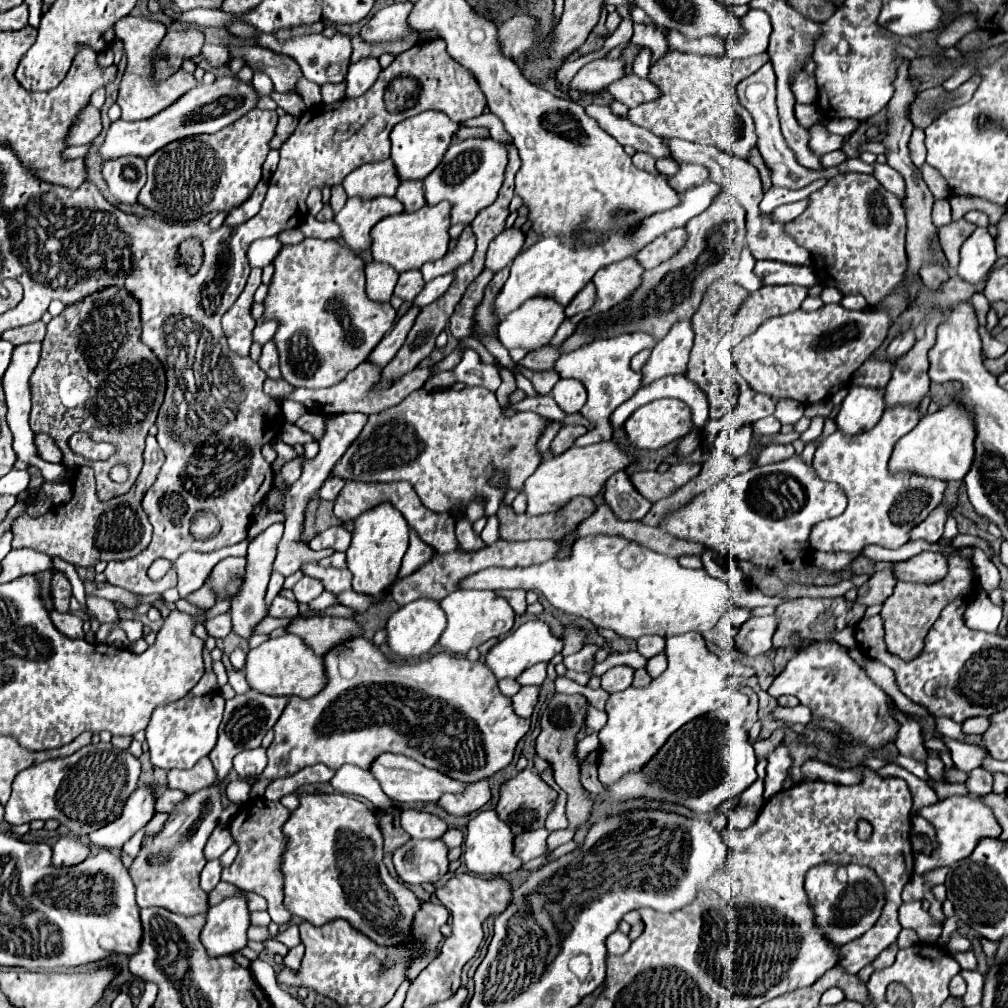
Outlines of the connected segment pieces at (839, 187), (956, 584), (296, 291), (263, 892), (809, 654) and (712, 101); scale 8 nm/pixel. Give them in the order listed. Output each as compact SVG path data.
M844 172L830 178L820 190L810 194L808 208L792 222L786 224L786 232L796 240L796 244L804 246L814 256L814 270L818 276L824 274L824 282L828 286L838 288L846 294L862 294L870 306L880 306L888 294L892 294L904 280L908 258L904 250L904 234L906 234L906 216L900 206L900 198L888 192L880 182L870 174L854 174Z
M948 556L948 574L936 584L908 584L898 582L892 596L884 602L882 618L884 618L884 630L886 630L886 648L894 656L900 656L902 660L914 660L924 650L924 636L928 634L930 626L936 622L940 612L948 602L952 602L958 594L970 594L974 592L974 574L970 560Z
M304 238L296 246L284 246L274 266L276 272L264 308L274 310L280 320L274 342L280 352L282 378L304 384L304 388L338 384L392 330L394 308L368 300L364 292L364 260L338 242Z
M250 800L242 806L242 810L232 818L230 832L234 842L240 846L240 852L232 866L224 868L221 880L230 882L242 890L256 892L268 900L268 914L272 916L272 922L276 924L288 924L292 920L292 914L284 908L284 876L280 872L280 860L286 848L286 836L282 832L284 820L288 820L290 810L286 810L280 802L270 800Z
M816 642L810 646L800 646L798 654L788 662L784 672L774 678L772 686L768 688L768 694L770 696L782 696L782 694L796 696L800 704L810 706L814 716L830 718L830 720L838 722L854 740L862 740L862 744L870 750L878 750L886 742L892 742L896 738L898 728L900 728L900 724L890 714L890 702L888 702L888 696L884 694L884 690L878 688L866 676L866 672L848 656L848 650L838 646L836 642Z
M668 52L668 56L664 56L658 64L650 68L648 76L662 90L662 96L654 102L632 108L628 112L628 120L632 120L632 124L636 126L648 128L656 136L710 144L722 148L732 156L748 160L752 148L756 146L756 130L750 112L738 102L736 84L752 76L768 60L770 58L766 52L744 60L732 60L728 56L708 58L696 54Z

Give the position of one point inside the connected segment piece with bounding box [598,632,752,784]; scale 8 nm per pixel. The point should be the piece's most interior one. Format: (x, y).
(640, 720)

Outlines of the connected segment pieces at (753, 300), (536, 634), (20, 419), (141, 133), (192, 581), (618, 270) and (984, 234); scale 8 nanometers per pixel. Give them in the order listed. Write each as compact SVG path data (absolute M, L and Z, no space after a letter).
M763 285L760 290L752 292L736 316L730 334L732 344L738 344L744 336L750 336L764 320L798 310L806 296L808 288L795 285Z
M530 620L510 632L504 640L500 640L488 654L486 654L486 666L496 674L496 678L516 678L526 668L538 664L538 662L550 662L558 652L562 652L562 638L556 638L548 624L542 620Z
M26 343L22 346L14 348L12 354L12 362L6 370L6 374L2 376L2 388L6 394L6 406L8 407L6 418L8 418L8 426L14 434L14 450L18 454L18 458L22 462L28 462L32 466L38 466L46 478L46 482L60 482L64 478L64 466L62 464L48 464L44 460L40 460L40 456L36 454L34 448L34 432L28 426L28 416L30 416L30 376L38 364L41 353L41 343Z
M222 76L216 78L210 86L198 84L190 92L186 92L176 104L168 106L164 112L152 116L150 120L138 120L138 122L126 122L126 120L116 120L112 122L106 140L100 148L102 160L110 160L116 156L140 156L148 158L156 150L164 148L166 144L186 138L186 136L196 136L196 134L212 134L222 130L224 126L236 122L242 118L246 112L256 108L256 102L260 100L260 94L254 90L252 82L244 82L234 76Z
M248 540L234 544L234 546L226 546L220 550L214 550L210 554L200 554L200 552L184 552L178 560L176 560L176 570L178 570L178 592L182 598L186 598L188 594L196 592L202 588L202 584L208 580L212 568L228 558L228 556L246 556L246 548L248 548Z
M626 258L622 262L600 268L592 278L596 286L596 302L590 308L590 312L592 314L610 312L614 306L628 300L634 294L634 290L640 288L642 272L644 268L634 258Z
M976 228L972 236L962 244L960 250L960 266L958 276L966 282L980 282L984 274L990 270L990 266L996 262L996 242L988 234L988 228Z

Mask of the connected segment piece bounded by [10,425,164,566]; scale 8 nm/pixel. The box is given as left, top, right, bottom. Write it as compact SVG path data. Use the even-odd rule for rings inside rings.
M156 425L149 429L149 434L153 436L146 438L144 468L128 494L105 502L98 500L92 468L78 466L74 470L72 500L68 504L54 506L50 512L38 518L18 516L16 520L12 520L12 526L10 526L14 532L12 548L32 548L48 556L58 556L64 562L74 566L94 566L98 560L110 562L110 560L128 560L138 556L150 544L150 536L152 536L152 524L148 522L148 516L142 508L142 498L146 490L154 484L164 464L164 452L160 450L154 438L157 432Z

